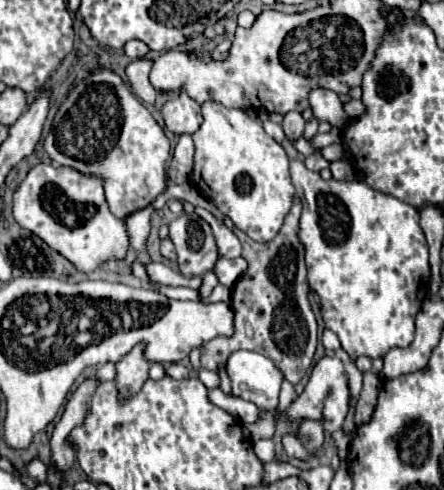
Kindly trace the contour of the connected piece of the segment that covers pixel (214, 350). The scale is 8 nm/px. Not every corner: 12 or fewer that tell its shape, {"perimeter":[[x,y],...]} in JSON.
{"perimeter":[[295,198],[265,244],[229,226],[249,268],[233,286],[235,334],[199,348],[273,360],[291,384],[311,366],[317,320]]}

